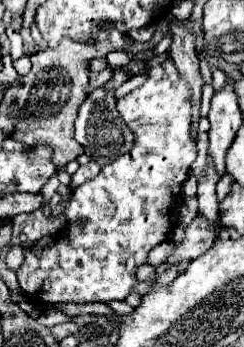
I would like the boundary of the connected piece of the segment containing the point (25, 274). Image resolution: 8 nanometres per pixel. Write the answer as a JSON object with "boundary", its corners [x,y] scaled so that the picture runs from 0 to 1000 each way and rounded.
{"boundary":[[[701,170],[668,176],[643,193],[611,199],[611,228],[529,274],[480,291],[480,314],[504,349],[553,389],[553,418],[529,441],[496,447],[480,464],[430,476],[414,499],[365,522],[324,533],[266,602],[275,666],[258,666],[217,706],[176,718],[160,741],[135,735],[127,712],[102,712],[94,764],[70,781],[70,804],[102,850],[143,873],[365,873],[365,867],[504,867],[545,821],[553,821],[553,781],[570,764],[602,752],[602,729],[693,689],[693,666],[725,648],[725,597],[717,585],[742,568],[742,545],[758,516],[775,510],[775,481],[807,452],[799,412],[783,406],[783,262],[750,245],[717,182]]]}

